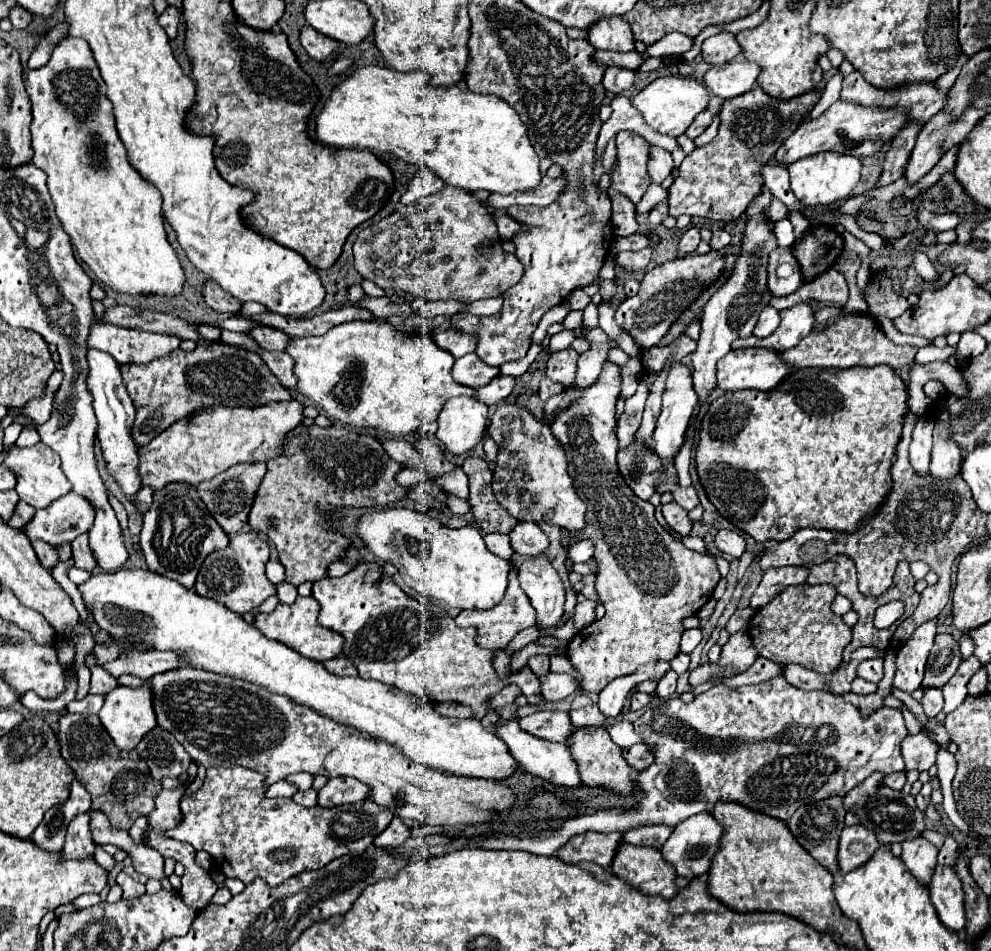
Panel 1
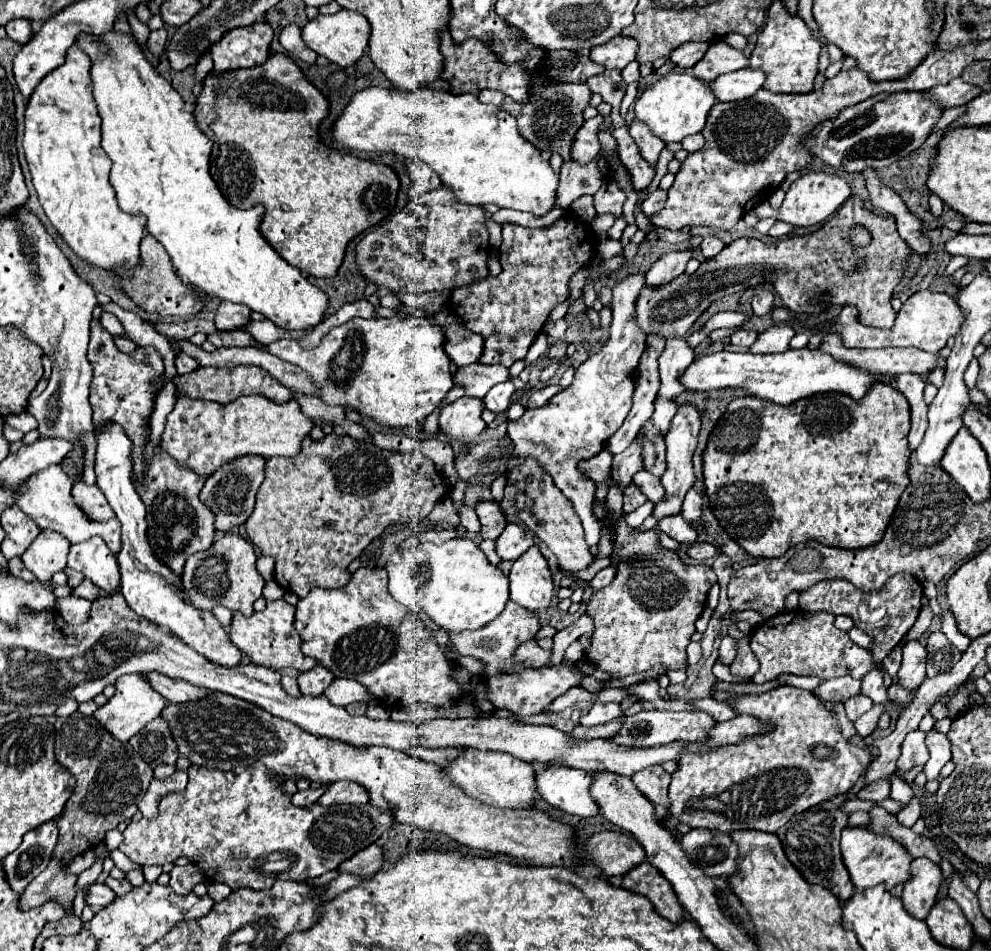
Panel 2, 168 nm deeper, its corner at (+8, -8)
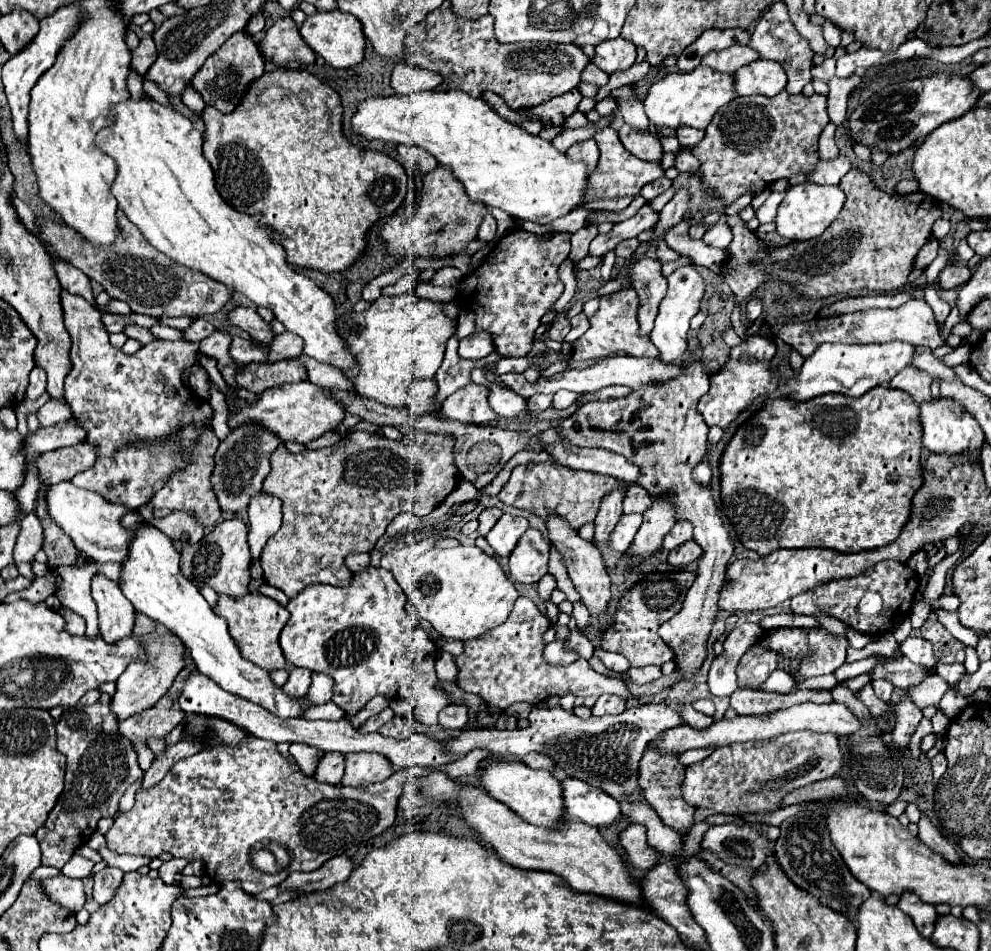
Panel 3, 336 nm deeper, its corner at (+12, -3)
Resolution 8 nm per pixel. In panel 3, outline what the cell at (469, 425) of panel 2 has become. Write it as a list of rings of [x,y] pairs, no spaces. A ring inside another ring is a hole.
[[[469,383],[467,387],[455,391],[449,395],[441,407],[443,417],[455,419],[455,421],[465,421],[465,423],[475,423],[475,425],[487,425],[493,421],[497,415],[487,403],[487,389],[483,385]]]

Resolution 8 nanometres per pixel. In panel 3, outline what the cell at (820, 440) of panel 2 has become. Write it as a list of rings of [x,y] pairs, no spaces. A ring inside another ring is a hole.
[[[873,387],[863,397],[845,397],[845,395],[819,395],[809,401],[793,401],[793,399],[767,399],[765,405],[749,417],[729,439],[721,461],[719,461],[719,475],[721,475],[721,511],[731,521],[739,541],[747,547],[757,551],[759,555],[769,555],[777,549],[799,549],[799,547],[829,547],[841,553],[857,553],[865,549],[877,549],[883,545],[889,545],[897,535],[901,533],[901,527],[905,525],[909,517],[911,497],[921,487],[921,423],[919,423],[919,407],[905,391],[897,391],[891,387]]]

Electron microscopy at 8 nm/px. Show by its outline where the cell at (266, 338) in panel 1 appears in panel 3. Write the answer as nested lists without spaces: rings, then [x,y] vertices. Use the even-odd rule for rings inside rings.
[[[195,319],[191,323],[191,327],[185,329],[187,341],[201,341],[201,339],[209,337],[211,333],[215,333],[215,327],[209,321],[205,321],[205,319]]]

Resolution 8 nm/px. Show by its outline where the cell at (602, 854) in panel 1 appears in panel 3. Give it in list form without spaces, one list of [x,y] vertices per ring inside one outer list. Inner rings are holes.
[[[629,825],[619,833],[619,843],[627,853],[627,861],[631,867],[647,871],[657,865],[659,855],[647,845],[647,835],[643,825]]]

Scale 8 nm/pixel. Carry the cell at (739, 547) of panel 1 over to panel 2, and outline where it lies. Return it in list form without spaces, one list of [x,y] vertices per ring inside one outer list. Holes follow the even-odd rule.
[[[695,542],[693,546],[689,546],[689,550],[687,550],[687,554],[691,556],[691,558],[695,558],[695,560],[707,560],[707,558],[713,558],[715,554],[717,554],[717,548],[715,546],[711,546],[711,544],[701,544],[701,542]]]

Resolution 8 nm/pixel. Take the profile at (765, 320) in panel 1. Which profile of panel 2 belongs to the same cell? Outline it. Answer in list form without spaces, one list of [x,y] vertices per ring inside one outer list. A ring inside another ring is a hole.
[[[737,330],[733,336],[731,336],[731,344],[735,346],[741,346],[741,348],[749,348],[753,342],[757,340],[757,332],[755,330]]]

